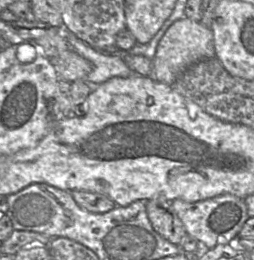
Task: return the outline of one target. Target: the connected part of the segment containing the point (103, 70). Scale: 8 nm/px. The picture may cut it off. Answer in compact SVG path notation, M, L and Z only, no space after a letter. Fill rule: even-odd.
M64 23L59 27L59 34L68 42L70 50L75 51L91 63L92 70L86 77L86 82L91 86L91 89L97 89L99 85L112 77L127 78L133 74L118 55L94 49L76 37Z

